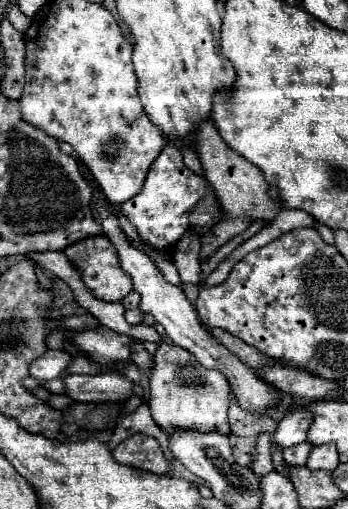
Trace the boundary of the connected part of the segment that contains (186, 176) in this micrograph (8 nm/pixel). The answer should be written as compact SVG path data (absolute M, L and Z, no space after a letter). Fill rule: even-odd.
M167 143L159 157L153 161L143 191L137 197L125 201L121 205L121 213L131 221L131 225L135 225L135 229L147 243L157 249L171 249L189 229L191 211L195 209L201 197L209 195L209 191L209 183L183 163L183 155L175 145Z

